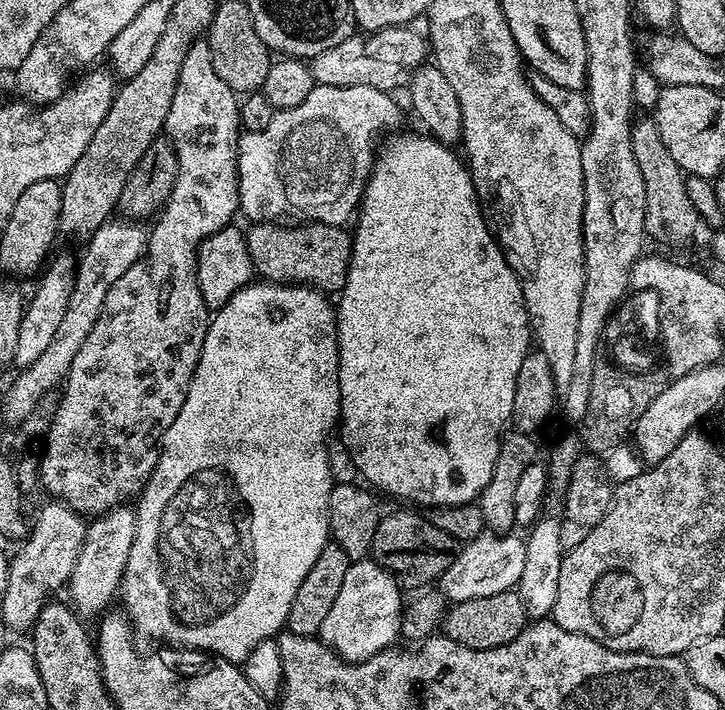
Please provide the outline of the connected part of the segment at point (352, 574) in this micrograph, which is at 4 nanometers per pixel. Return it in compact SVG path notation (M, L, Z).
M371 558L353 560L346 570L342 590L330 606L330 614L322 621L318 636L337 656L350 664L368 660L397 643L400 622L404 619L405 597L400 597L402 585L396 577Z

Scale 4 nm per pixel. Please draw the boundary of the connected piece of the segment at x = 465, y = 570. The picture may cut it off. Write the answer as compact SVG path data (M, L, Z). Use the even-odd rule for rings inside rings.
M482 531L457 551L454 562L450 562L448 569L440 576L439 591L445 601L452 604L466 602L470 598L486 598L490 594L513 591L522 578L525 557L526 544L520 536L518 538L516 534Z

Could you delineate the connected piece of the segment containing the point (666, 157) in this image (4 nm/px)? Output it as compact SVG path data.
M651 118L637 119L632 125L630 145L633 146L634 159L645 180L645 226L644 231L660 244L684 244L699 228L702 221L698 210L686 194L686 173L670 158L670 150L658 134L656 121Z

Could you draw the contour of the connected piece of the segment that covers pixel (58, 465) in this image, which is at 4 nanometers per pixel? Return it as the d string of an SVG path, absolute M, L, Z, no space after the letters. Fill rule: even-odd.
M201 38L196 41L194 46L190 46L190 54L186 54L185 61L182 62L182 71L178 74L178 90L174 90L174 102L170 102L170 114L166 114L166 122L164 123L164 132L169 140L171 140L174 150L176 151L176 157L178 158L178 174L176 175L176 181L174 182L174 190L170 194L170 198L165 202L162 211L159 213L156 225L151 225L150 235L148 237L147 249L140 261L140 263L130 266L130 270L126 270L126 274L122 274L122 278L118 278L118 282L114 282L114 286L110 286L110 294L106 294L106 302L102 302L102 310L98 314L98 322L94 322L94 330L90 330L90 334L86 338L86 342L78 350L78 354L74 358L74 362L70 366L68 375L62 385L62 391L59 393L60 405L56 408L56 413L51 414L50 423L47 425L46 435L44 440L44 453L38 457L38 480L46 491L49 492L49 497L55 498L57 501L70 505L73 510L80 513L85 518L95 518L104 515L105 512L109 512L112 508L119 508L129 503L128 499L139 497L144 488L148 484L148 479L152 476L154 466L158 462L160 457L160 446L163 441L166 430L170 430L170 426L174 422L174 418L178 418L178 410L182 410L182 402L186 402L186 394L188 393L188 387L190 382L194 378L194 370L198 366L198 358L202 354L202 346L204 345L204 339L206 338L206 330L208 329L208 321L210 319L210 310L206 306L206 302L202 298L202 290L198 286L198 278L196 277L196 252L200 248L200 244L206 239L210 238L210 234L214 234L218 230L229 227L233 223L232 215L237 215L240 212L240 191L238 190L238 162L236 161L236 155L238 154L238 142L240 141L240 133L242 131L240 121L240 103L237 93L233 92L230 86L226 86L226 82L222 82L222 78L218 78L218 70L214 70L214 54L210 54L210 46L207 39Z

